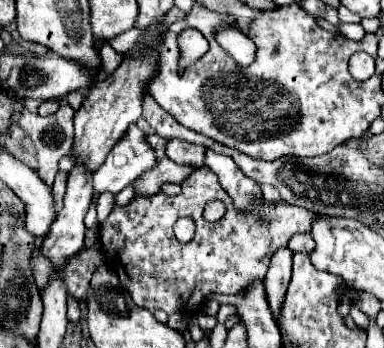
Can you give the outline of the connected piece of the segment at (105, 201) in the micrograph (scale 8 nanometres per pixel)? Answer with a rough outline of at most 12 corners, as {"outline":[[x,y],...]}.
{"outline":[[111,193],[100,195],[96,207],[99,226],[115,202]]}

